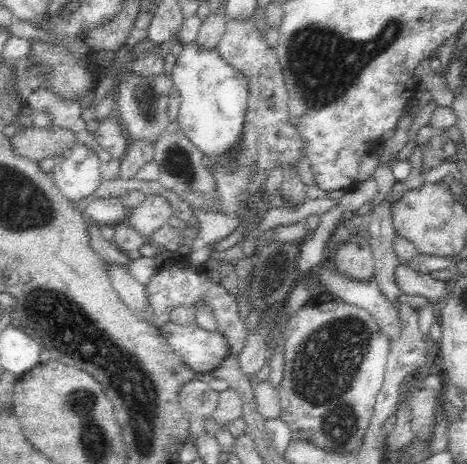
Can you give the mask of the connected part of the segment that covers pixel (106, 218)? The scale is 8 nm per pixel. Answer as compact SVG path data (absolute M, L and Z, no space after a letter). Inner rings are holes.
M118 197L89 198L85 201L83 214L90 223L99 226L114 226L120 223L126 214L126 207Z

